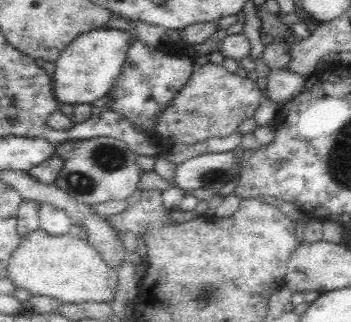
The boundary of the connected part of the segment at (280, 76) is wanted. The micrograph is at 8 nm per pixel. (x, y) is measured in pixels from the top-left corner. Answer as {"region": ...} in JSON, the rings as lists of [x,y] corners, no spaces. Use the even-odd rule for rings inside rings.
{"region":[[[269,68],[265,75],[265,85],[270,93],[270,99],[285,105],[304,88],[306,77],[295,73],[289,68]]]}

